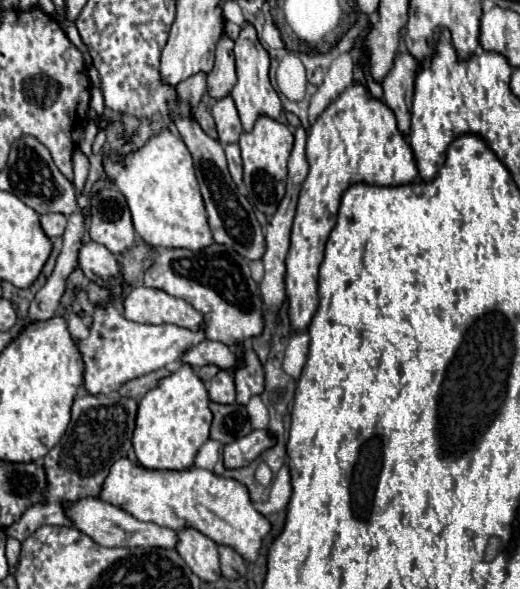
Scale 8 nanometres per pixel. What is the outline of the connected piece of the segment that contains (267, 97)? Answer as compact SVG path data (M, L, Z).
M246 22L246 26L240 30L240 36L234 42L234 58L236 58L236 74L238 74L238 82L232 90L232 98L236 102L240 120L242 120L242 128L244 130L252 130L256 118L260 114L266 114L270 118L278 118L282 112L282 104L278 94L274 92L270 78L268 78L268 70L270 70L270 58L268 52L264 50L264 46L260 44L256 30L252 24Z

